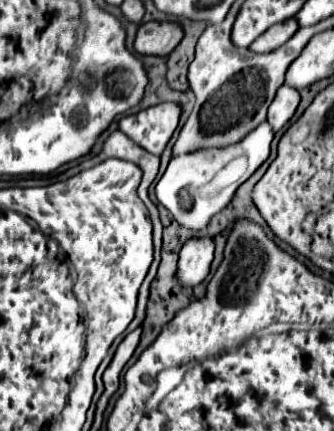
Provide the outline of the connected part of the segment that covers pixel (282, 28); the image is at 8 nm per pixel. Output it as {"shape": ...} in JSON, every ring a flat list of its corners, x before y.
{"shape":[[288,19,286,23,278,23,274,27,270,27,270,31,266,31,266,35,262,35,262,39,256,39,248,49,254,53,270,53,270,51,278,49,280,45,284,45,296,31,298,31,296,19]]}

